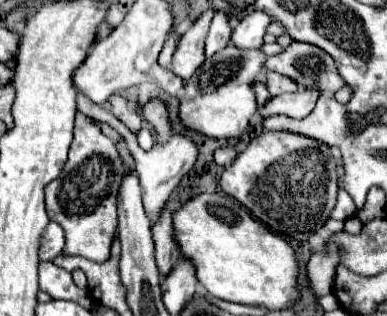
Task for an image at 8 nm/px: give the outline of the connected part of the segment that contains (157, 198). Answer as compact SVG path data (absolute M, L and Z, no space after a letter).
M81 93L77 94L76 98L77 109L79 112L84 115L103 121L107 123L109 126L114 128L120 135L124 135L126 137L126 143L128 143L128 149L132 151L132 155L134 155L134 159L136 159L136 169L138 169L138 175L140 175L140 185L142 185L142 201L144 201L144 211L146 211L146 215L148 215L148 219L150 219L150 223L154 225L154 223L158 223L158 219L160 219L160 213L164 211L164 207L168 205L168 199L172 197L172 193L176 191L176 187L178 187L178 183L180 183L180 179L192 169L192 165L196 163L196 155L198 155L198 149L196 149L196 145L192 143L192 139L190 139L190 135L188 133L184 133L184 135L178 135L178 133L174 133L166 143L162 143L162 145L156 145L154 149L150 149L150 151L144 151L140 145L138 145L138 141L136 141L136 137L114 117L109 111L107 111L104 107L100 105L96 105L92 103L87 97L84 97Z

